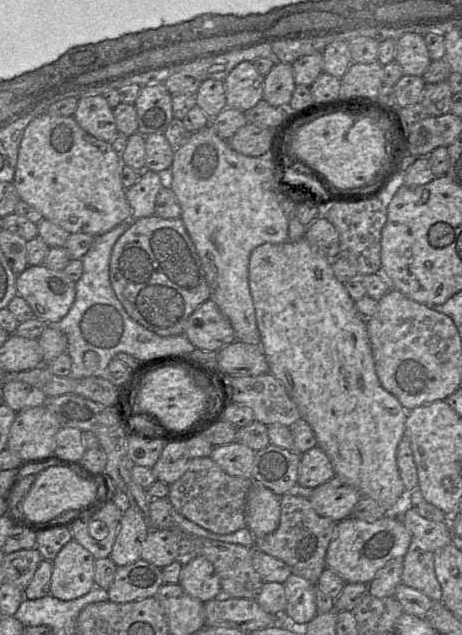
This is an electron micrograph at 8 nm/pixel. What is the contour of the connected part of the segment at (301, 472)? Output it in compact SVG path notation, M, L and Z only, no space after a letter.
M315 446L300 456L297 484L314 489L334 476L332 463L320 447Z

